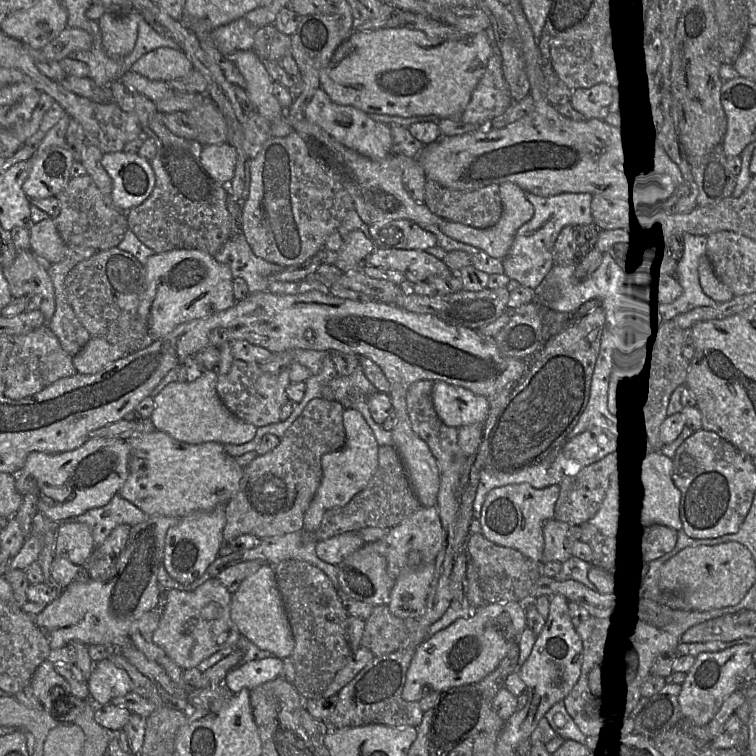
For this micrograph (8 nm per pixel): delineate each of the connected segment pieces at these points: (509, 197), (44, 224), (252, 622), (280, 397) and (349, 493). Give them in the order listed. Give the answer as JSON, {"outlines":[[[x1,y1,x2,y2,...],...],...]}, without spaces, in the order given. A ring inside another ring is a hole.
{"outlines":[[[512,182,499,184,502,199,502,214,499,221,492,227,478,229,461,223,441,219,438,228,447,236,465,244,472,245,493,258,502,260,509,252,518,229,534,215,533,205,526,199,525,191]],[[53,218,41,220,33,224,29,229,30,250,44,258,51,264,63,260,66,247,68,247,61,238]],[[264,564,242,581,232,593,230,615,243,637,275,657,287,659,293,652,295,642,276,583,274,567]],[[234,359,227,374,218,375,216,391,222,403,244,422,262,427,280,422,280,409,288,401,286,388,290,384,289,366,279,373,266,373,256,362]],[[353,408,344,409,343,425,346,434,345,444,341,449,326,453,321,458,321,482,303,520,303,529,310,533,315,533,319,528,327,510,344,506,363,490,378,466,379,445,362,414]]]}

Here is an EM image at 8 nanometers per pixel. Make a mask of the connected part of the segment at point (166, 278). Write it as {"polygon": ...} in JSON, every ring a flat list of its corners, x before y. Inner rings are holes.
{"polygon":[[176,249,155,253,145,263,146,289,142,294,139,314,148,326,153,341,177,325,196,318,207,317,233,307,233,275,227,265,219,263,207,252]]}

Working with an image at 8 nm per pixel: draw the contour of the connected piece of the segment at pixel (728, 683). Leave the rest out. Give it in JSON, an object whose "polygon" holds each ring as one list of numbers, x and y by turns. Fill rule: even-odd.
{"polygon":[[737,645,719,652,705,652,695,657,695,662,687,673,678,702,684,719,697,726,707,725,721,708,724,701,741,688,741,675,753,663,755,648]]}

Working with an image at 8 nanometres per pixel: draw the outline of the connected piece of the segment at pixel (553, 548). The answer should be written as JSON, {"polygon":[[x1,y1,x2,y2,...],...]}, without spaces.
{"polygon":[[550,519,543,524,543,536,542,563,563,563,573,556,572,547,581,538,581,526]]}

